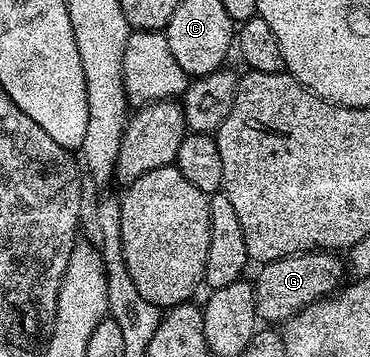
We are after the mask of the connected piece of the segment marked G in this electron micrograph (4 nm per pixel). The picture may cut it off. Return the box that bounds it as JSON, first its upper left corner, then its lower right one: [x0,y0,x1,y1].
[252,250,347,322]

